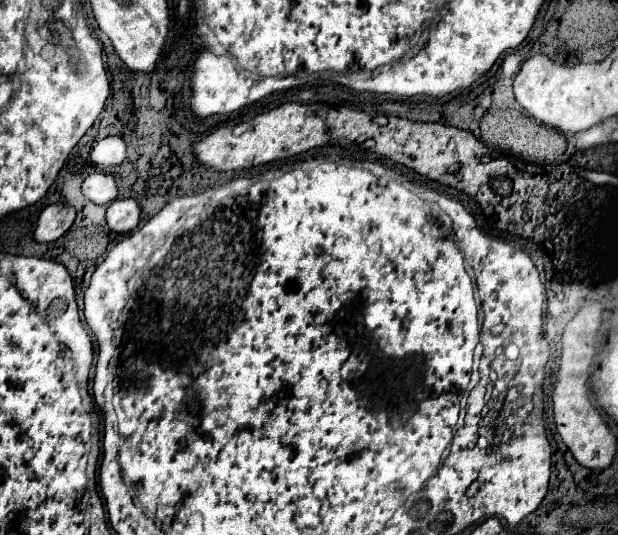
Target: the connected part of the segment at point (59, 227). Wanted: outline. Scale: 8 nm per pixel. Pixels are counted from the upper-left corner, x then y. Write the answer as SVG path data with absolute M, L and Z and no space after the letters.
M52 204L42 210L36 230L34 230L34 240L40 244L50 244L58 240L74 222L76 210L68 204Z

